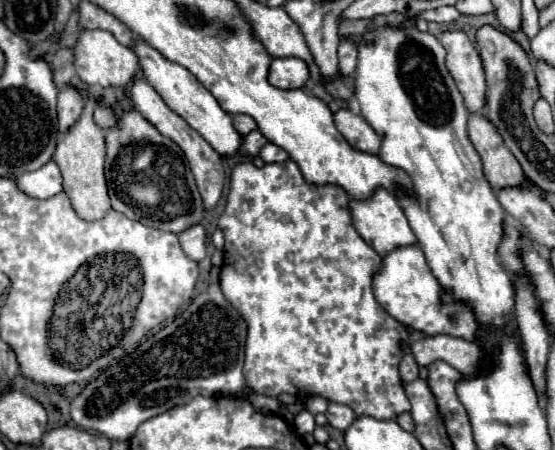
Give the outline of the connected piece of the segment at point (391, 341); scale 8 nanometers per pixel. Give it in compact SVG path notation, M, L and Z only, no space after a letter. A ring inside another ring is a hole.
M249 160L237 164L231 174L231 190L229 190L227 206L219 218L219 228L225 234L225 250L223 250L225 262L221 268L221 290L225 298L241 312L241 316L245 316L249 324L247 350L245 350L247 356L243 364L243 376L245 376L247 388L253 388L253 392L271 396L271 398L277 398L281 392L293 394L297 398L323 396L329 402L347 404L351 410L355 410L355 414L369 414L381 420L389 420L389 418L397 418L401 412L411 410L409 400L403 390L401 376L399 376L399 362L403 358L401 342L409 334L407 334L407 328L401 322L397 322L393 316L389 316L373 296L371 280L373 280L373 272L381 268L381 256L353 228L347 202L349 202L349 196L341 186L335 186L335 184L319 186L319 184L305 182L299 166L293 160L287 160L283 164L265 164L263 168L255 168Z

